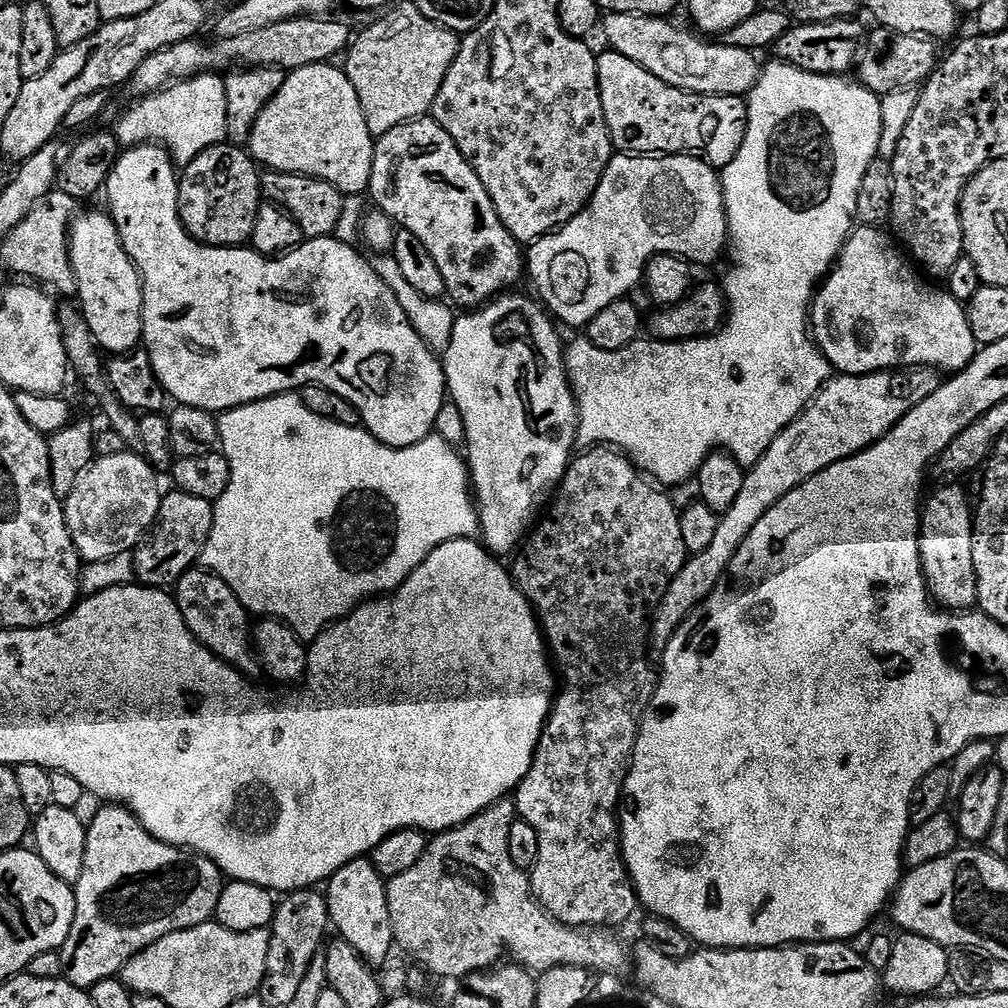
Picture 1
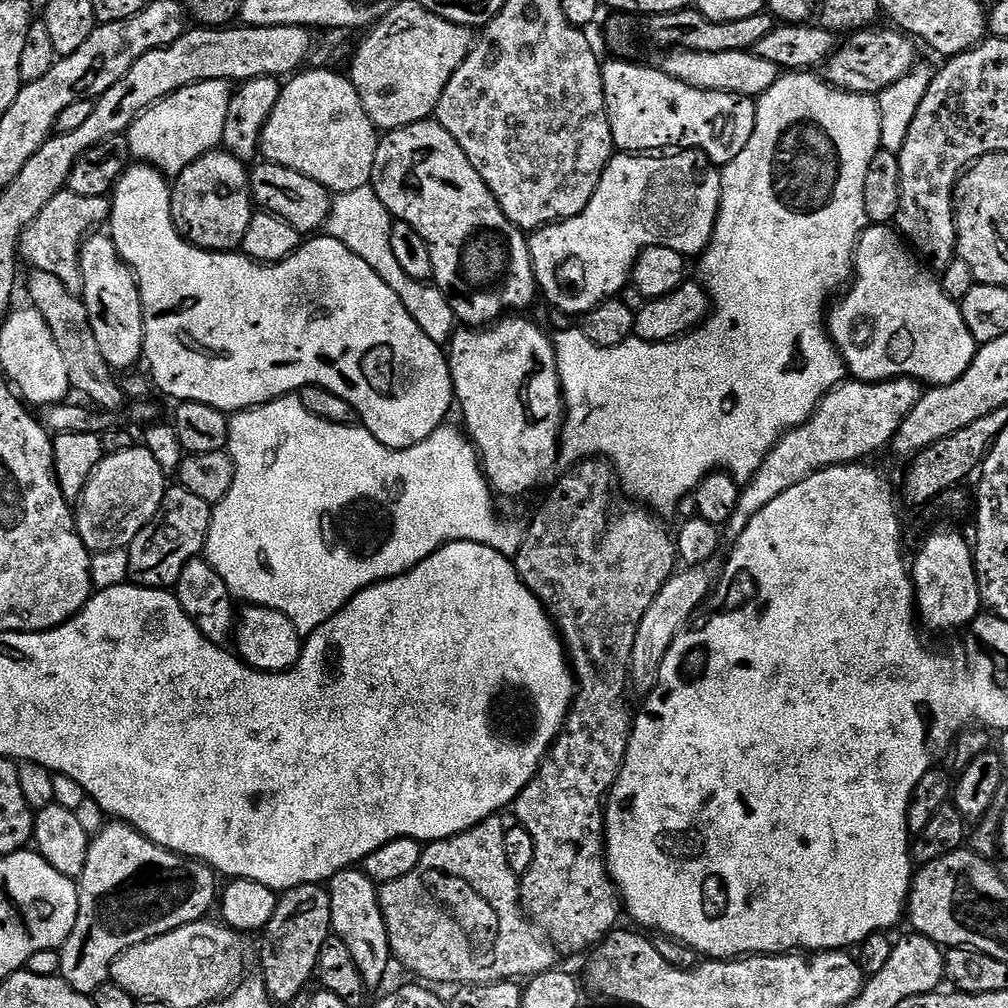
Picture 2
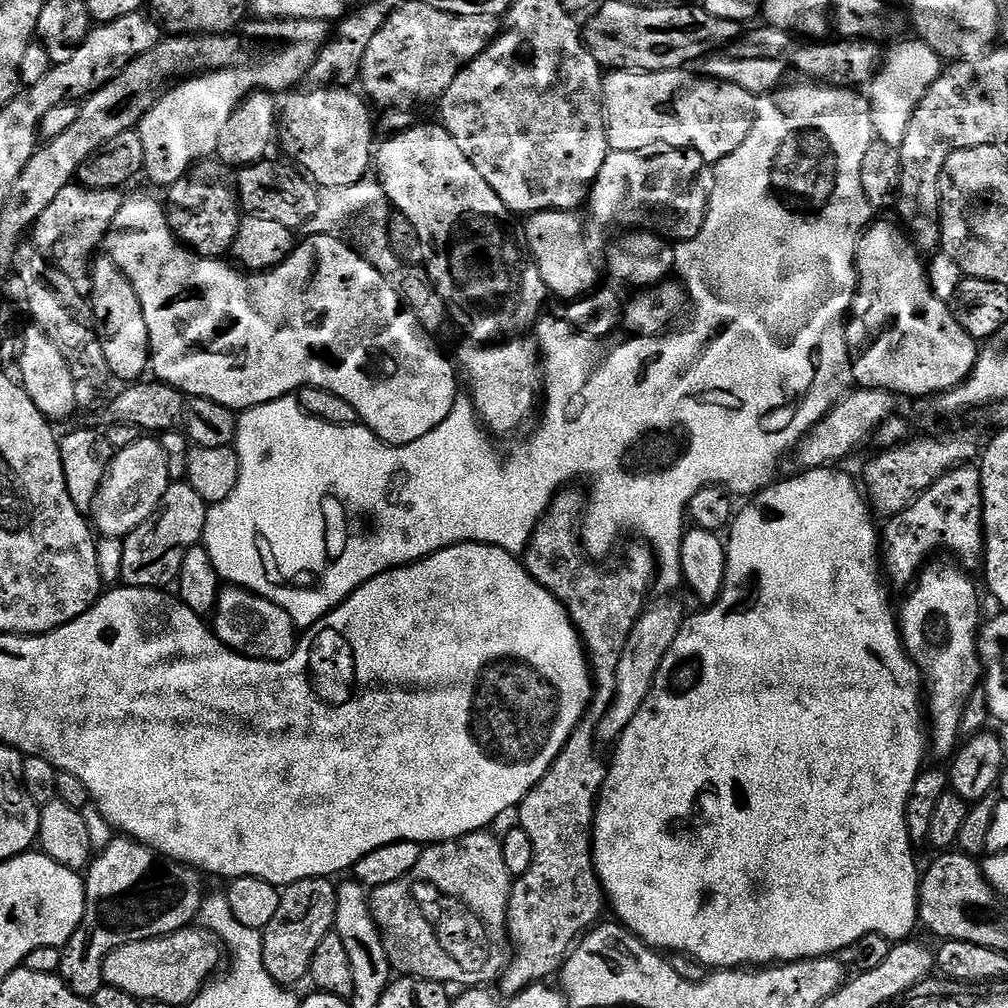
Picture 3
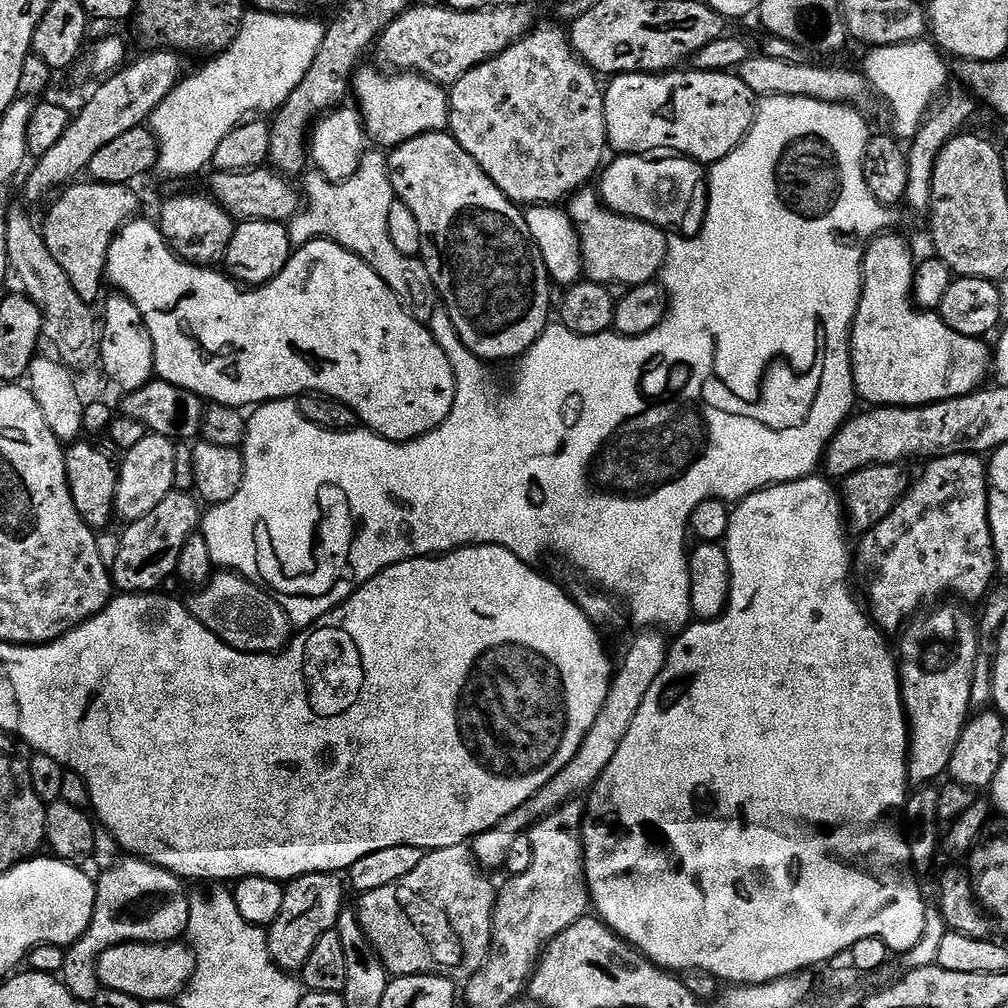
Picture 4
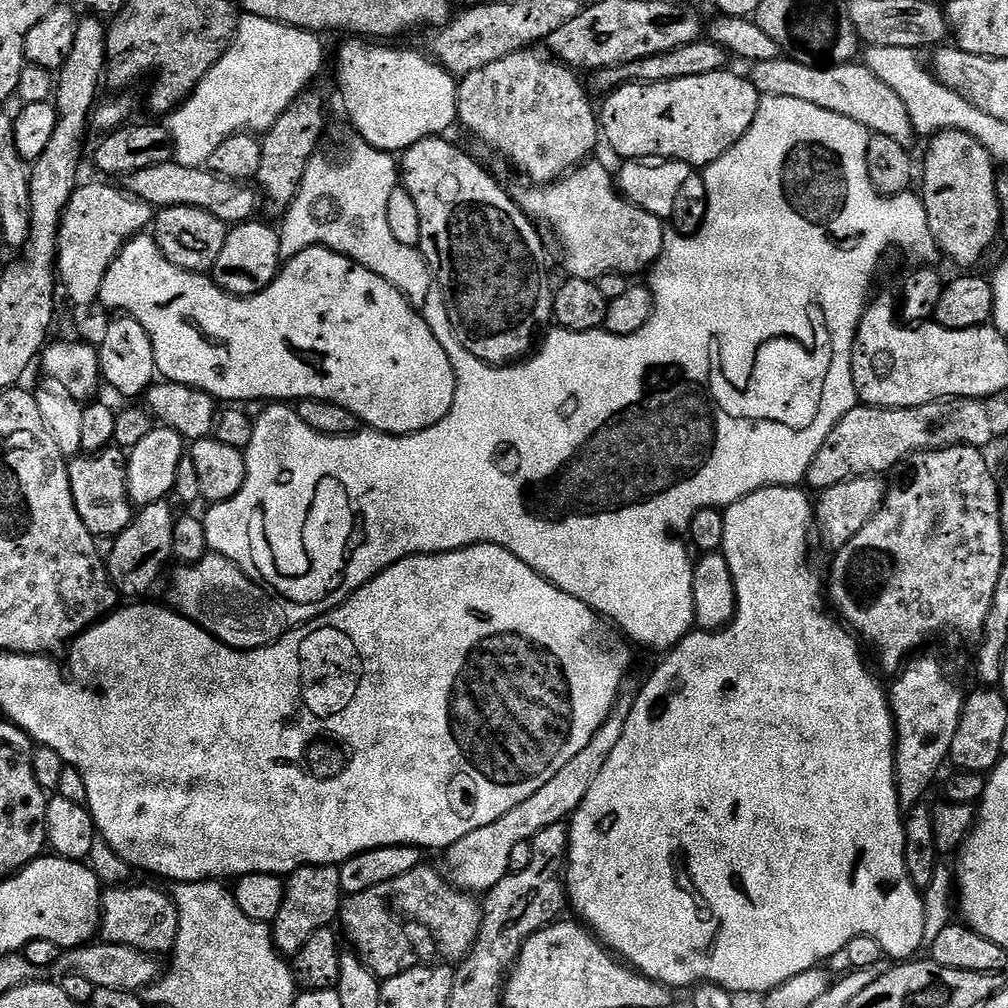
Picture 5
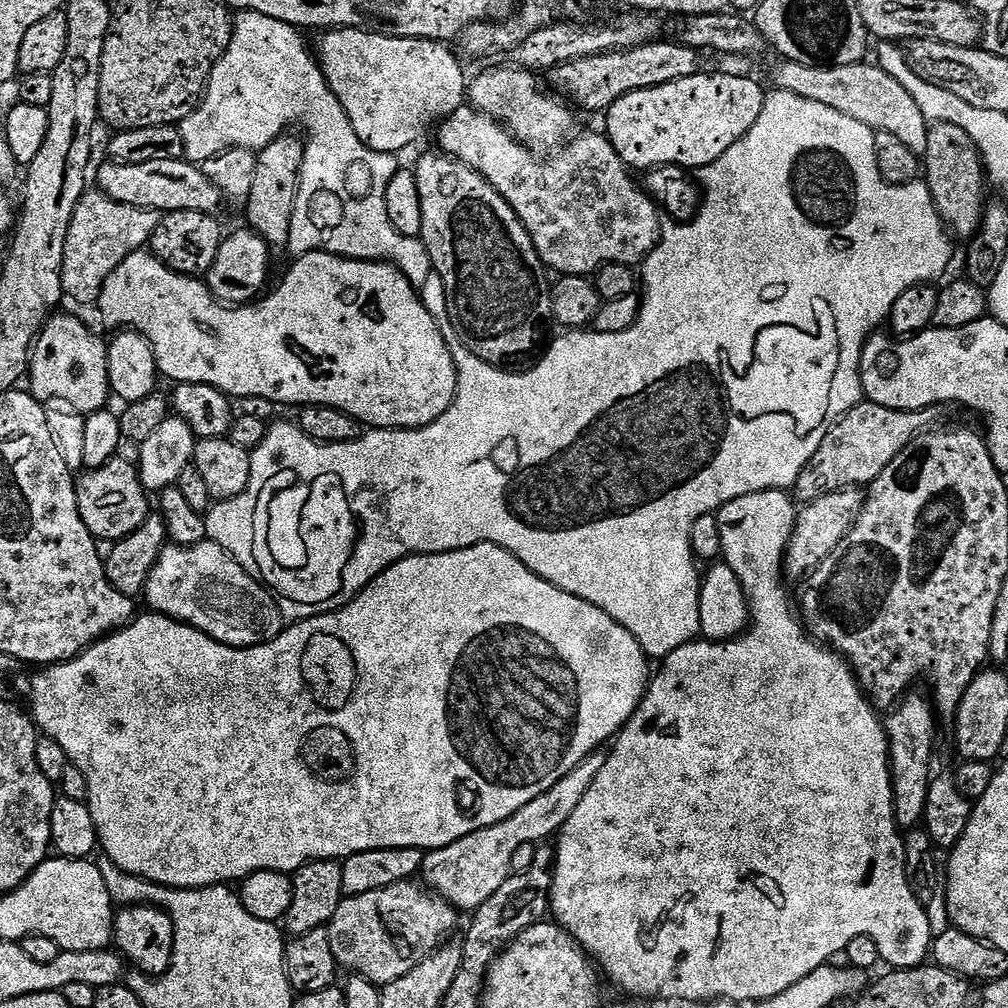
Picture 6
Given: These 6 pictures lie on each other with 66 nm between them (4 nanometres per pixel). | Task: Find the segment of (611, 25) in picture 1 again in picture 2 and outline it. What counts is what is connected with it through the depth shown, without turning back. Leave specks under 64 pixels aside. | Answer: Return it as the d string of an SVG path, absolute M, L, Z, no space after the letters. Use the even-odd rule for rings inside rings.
M674 48L665 51L664 61L658 64L660 71L670 78L678 78L686 82L686 86L694 86L698 90L714 90L715 92L733 92L739 96L759 98L763 92L770 90L774 82L780 79L782 70L774 62L766 62L766 58L758 58L755 51L727 52L726 54L706 54L705 52L689 52L687 48Z

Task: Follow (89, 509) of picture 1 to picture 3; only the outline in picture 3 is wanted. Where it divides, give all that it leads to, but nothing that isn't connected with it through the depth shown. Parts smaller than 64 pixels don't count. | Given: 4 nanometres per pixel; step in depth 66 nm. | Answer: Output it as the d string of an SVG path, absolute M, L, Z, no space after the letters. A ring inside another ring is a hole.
M141 438L134 446L119 449L90 513L95 531L109 540L123 540L158 511L169 483L166 450L162 450L159 439Z

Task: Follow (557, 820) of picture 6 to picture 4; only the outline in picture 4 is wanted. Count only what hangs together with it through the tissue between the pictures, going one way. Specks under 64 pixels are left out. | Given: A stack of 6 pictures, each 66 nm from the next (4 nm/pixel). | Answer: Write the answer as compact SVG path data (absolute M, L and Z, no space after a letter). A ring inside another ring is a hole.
M644 630L639 634L641 636L633 638L632 645L629 646L628 653L624 656L624 661L621 664L619 661L612 678L612 685L606 694L606 702L602 702L602 710L598 712L594 726L590 726L578 754L574 754L574 758L570 758L570 762L566 762L566 766L562 766L562 770L558 774L554 774L554 778L550 778L550 782L546 782L546 786L542 786L542 790L538 790L525 804L518 806L518 810L511 812L498 827L491 828L471 841L472 855L475 856L476 862L481 868L485 870L503 869L506 853L510 851L510 845L514 843L516 836L527 833L535 821L542 819L543 816L549 816L561 804L567 804L569 800L579 797L581 795L579 792L587 793L595 786L596 780L606 770L606 766L610 766L610 758L614 758L614 754L618 754L618 746L622 746L622 738L626 738L626 730L630 730L630 722L634 722L634 714L638 714L638 706L642 706L642 698L646 698L650 686L654 686L654 678L658 678L658 674L662 674L662 666L666 666L668 657L670 640L669 637L664 637L667 635L663 631Z

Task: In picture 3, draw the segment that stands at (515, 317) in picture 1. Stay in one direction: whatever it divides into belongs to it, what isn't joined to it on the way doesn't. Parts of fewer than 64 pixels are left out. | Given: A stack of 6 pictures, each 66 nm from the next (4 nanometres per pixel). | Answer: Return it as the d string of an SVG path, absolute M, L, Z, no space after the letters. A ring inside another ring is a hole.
M508 338L487 346L464 342L460 348L458 368L463 379L464 376L468 379L467 391L472 397L476 415L480 417L485 429L497 437L526 427L536 407L538 412L542 404L544 370L540 345L535 339L524 339L528 338Z

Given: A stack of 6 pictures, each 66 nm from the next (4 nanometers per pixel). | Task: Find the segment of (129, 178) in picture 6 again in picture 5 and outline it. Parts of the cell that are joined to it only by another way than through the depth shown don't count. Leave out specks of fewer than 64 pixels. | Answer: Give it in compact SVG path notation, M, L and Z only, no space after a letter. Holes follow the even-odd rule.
M175 162L159 164L150 166L146 170L133 172L130 183L132 183L131 195L137 200L144 200L147 204L151 204L156 210L174 206L194 206L214 214L214 218L229 226L243 224L257 215L258 192L255 187L239 180L219 176L216 172L209 172L207 167L191 168Z

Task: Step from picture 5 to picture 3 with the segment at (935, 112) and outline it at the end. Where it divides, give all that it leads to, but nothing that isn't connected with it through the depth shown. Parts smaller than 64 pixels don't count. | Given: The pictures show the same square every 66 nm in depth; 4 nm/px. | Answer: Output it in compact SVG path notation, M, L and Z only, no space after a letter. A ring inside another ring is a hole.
M911 39L894 47L889 56L887 53L881 68L868 86L871 104L868 111L871 114L873 133L877 139L895 148L899 148L905 140L905 128L910 124L914 110L942 71L940 56L930 46L926 46L923 40Z

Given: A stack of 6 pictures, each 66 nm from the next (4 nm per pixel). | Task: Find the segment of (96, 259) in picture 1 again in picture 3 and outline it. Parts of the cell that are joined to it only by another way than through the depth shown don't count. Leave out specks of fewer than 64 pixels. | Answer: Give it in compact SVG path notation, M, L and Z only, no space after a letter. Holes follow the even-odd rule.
M107 258L100 259L92 266L90 303L96 315L96 329L102 342L102 351L106 354L106 366L115 379L117 376L124 380L120 382L136 382L150 368L150 334L142 302L138 302L138 294L134 286L130 286L130 278L118 270L115 262Z

